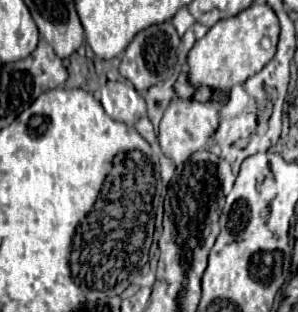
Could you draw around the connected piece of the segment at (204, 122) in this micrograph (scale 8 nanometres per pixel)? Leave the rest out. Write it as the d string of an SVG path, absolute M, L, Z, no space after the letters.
M173 97L173 101L169 103L161 125L159 125L159 145L161 151L175 159L177 163L183 163L189 159L189 155L193 155L195 151L203 149L207 145L207 141L213 137L213 133L219 129L219 111L221 111L221 103L219 101L195 101L195 99L181 99L181 97Z

